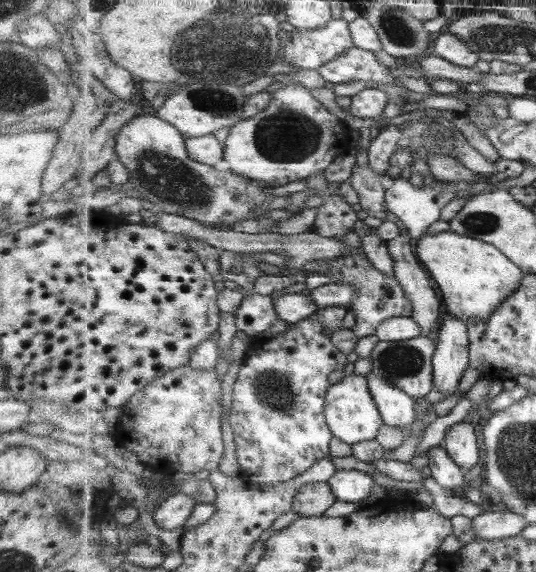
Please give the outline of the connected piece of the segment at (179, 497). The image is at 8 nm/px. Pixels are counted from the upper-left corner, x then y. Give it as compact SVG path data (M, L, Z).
M176 493L162 501L154 510L155 524L164 530L182 528L196 510L197 500L194 495L190 498L182 493Z

